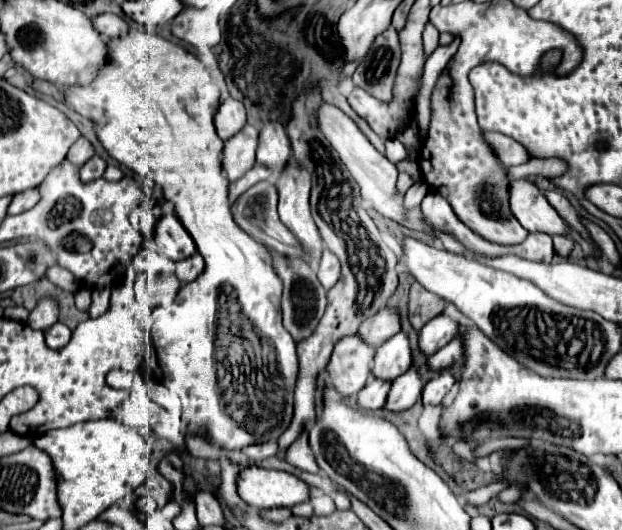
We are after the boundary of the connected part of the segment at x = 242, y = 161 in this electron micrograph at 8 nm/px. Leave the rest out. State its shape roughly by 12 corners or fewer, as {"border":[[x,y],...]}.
{"border":[[245,125],[225,143],[221,167],[229,183],[255,165],[259,129]]}

